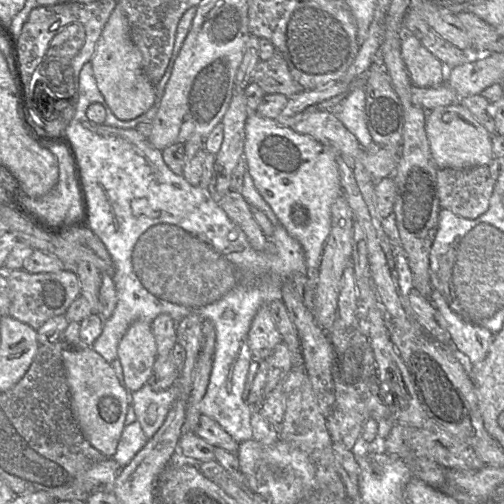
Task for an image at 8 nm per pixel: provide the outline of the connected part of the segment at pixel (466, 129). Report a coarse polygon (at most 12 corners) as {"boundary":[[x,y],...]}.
{"boundary":[[459,103],[427,111],[439,169],[486,166],[491,135]]}

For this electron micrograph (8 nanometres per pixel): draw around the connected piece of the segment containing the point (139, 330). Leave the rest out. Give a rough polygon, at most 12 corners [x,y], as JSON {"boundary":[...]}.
{"boundary":[[134,321],[117,355],[127,388],[147,384],[157,358],[151,322]]}

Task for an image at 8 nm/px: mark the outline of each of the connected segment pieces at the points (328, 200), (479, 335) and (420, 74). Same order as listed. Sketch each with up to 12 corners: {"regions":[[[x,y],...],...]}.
{"regions":[[[249,112],[243,157],[316,283],[335,152]],[[439,291],[429,299],[443,317],[470,377],[493,333],[460,318]],[[404,26],[401,54],[413,85],[446,82],[446,68]]]}

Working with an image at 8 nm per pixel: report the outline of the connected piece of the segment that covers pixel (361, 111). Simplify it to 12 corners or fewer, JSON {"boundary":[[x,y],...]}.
{"boundary":[[355,86],[333,109],[367,151],[373,151],[363,86]]}

